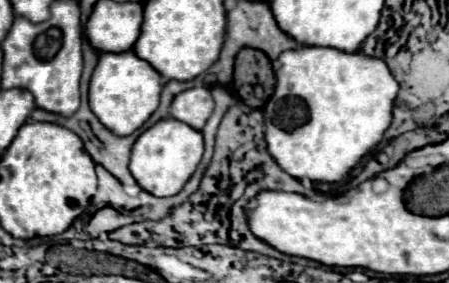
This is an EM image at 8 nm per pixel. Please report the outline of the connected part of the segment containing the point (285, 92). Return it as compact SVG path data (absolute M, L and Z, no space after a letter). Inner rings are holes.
M297 47L283 51L275 65L275 93L271 95L267 107L263 109L265 117L265 139L267 151L271 157L295 179L311 179L311 181L339 181L343 179L359 159L369 153L383 137L385 129L391 125L393 101L399 91L399 83L389 71L387 63L379 57L369 57L361 51L345 53L333 47ZM295 99L303 107L295 107ZM301 111L303 119L293 121L289 113Z

